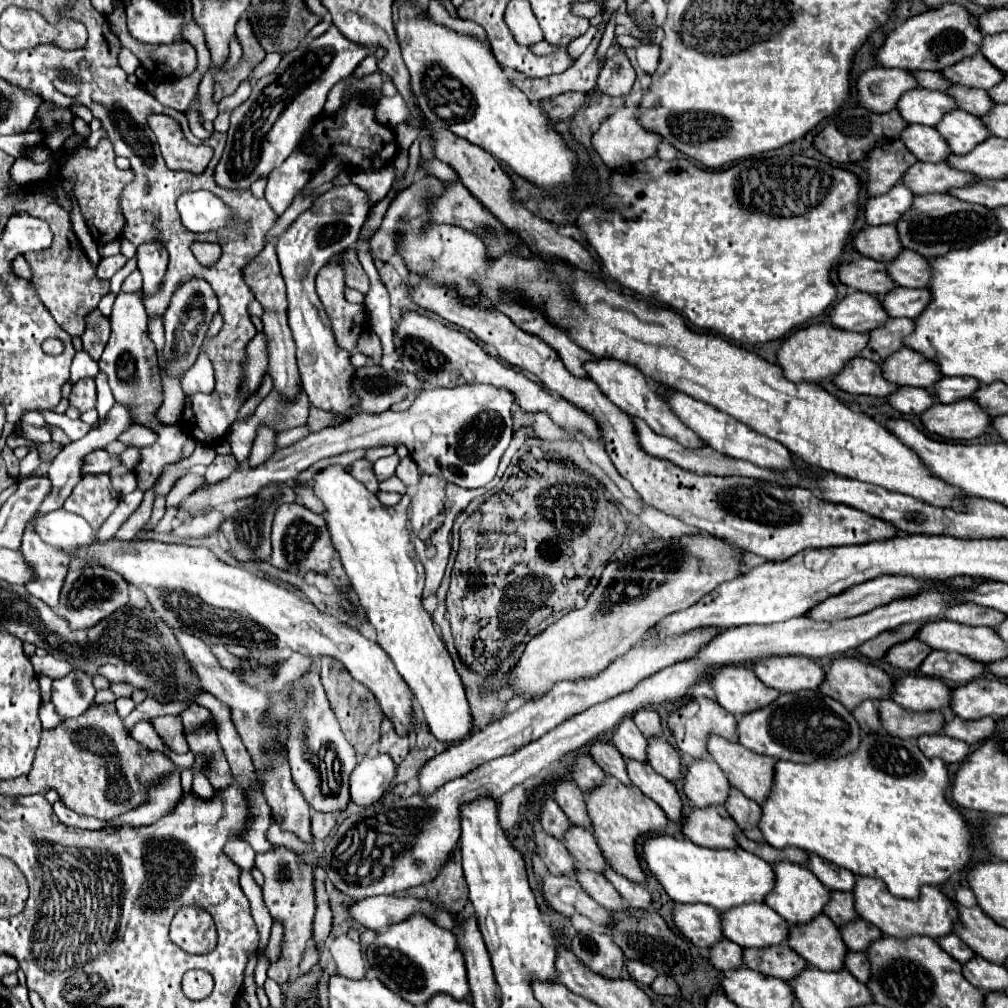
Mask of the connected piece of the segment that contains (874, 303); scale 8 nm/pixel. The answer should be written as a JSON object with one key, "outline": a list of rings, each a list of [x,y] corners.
{"outline":[[[852,292],[840,300],[828,314],[828,324],[848,332],[870,332],[888,320],[876,296],[866,292]]]}

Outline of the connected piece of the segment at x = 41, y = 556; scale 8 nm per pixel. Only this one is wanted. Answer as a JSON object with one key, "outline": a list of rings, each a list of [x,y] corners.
{"outline":[[[28,532],[28,536],[24,536],[20,552],[34,570],[34,580],[26,584],[28,592],[54,608],[58,604],[60,590],[68,574],[68,554],[44,544],[40,536],[36,536],[36,532]]]}

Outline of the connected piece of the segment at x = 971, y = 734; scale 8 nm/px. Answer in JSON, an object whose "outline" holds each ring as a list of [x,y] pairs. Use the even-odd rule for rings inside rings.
{"outline":[[[952,718],[944,724],[944,734],[956,740],[962,740],[970,746],[980,744],[982,740],[986,740],[996,728],[994,718],[984,718],[984,720],[962,720],[962,718]]]}

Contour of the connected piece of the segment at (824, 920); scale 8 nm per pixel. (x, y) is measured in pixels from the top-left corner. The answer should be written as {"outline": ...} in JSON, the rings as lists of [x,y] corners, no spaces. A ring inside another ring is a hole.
{"outline":[[[824,914],[814,916],[808,924],[790,926],[786,944],[818,970],[844,968],[846,944],[840,938],[838,926]]]}

